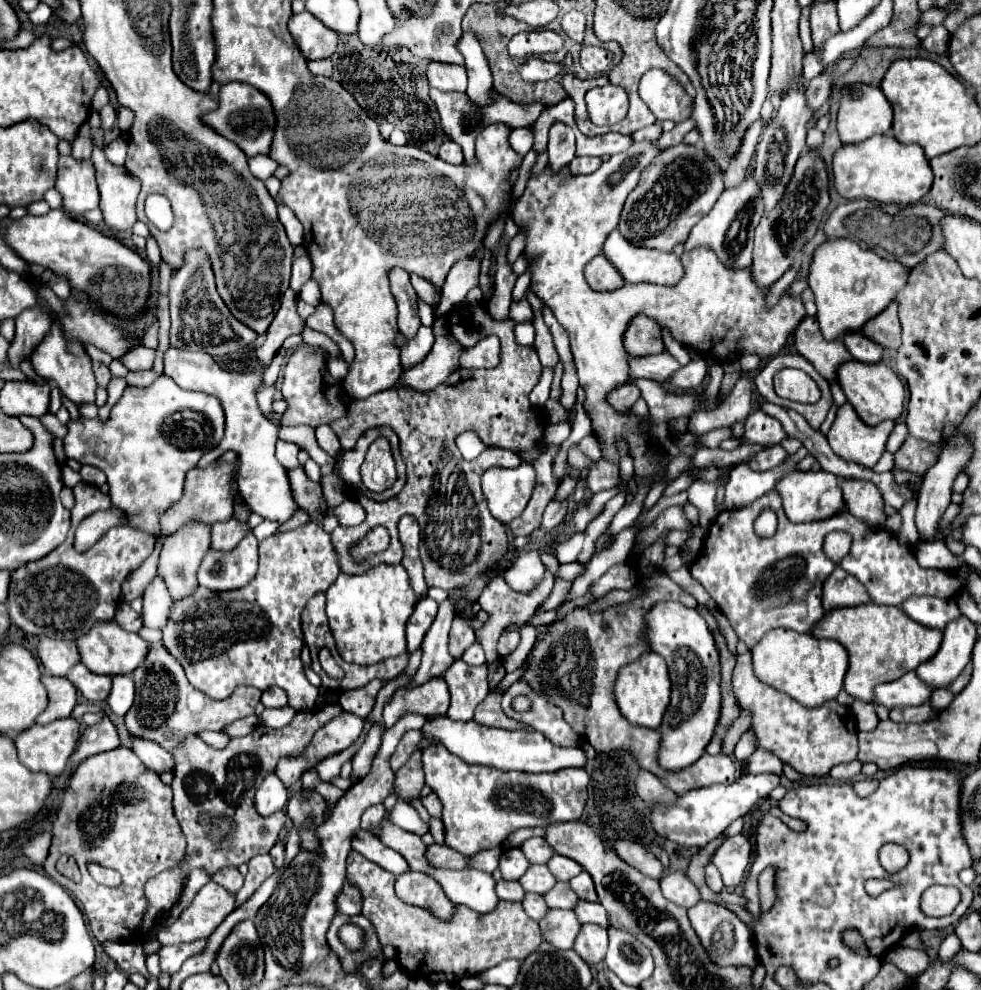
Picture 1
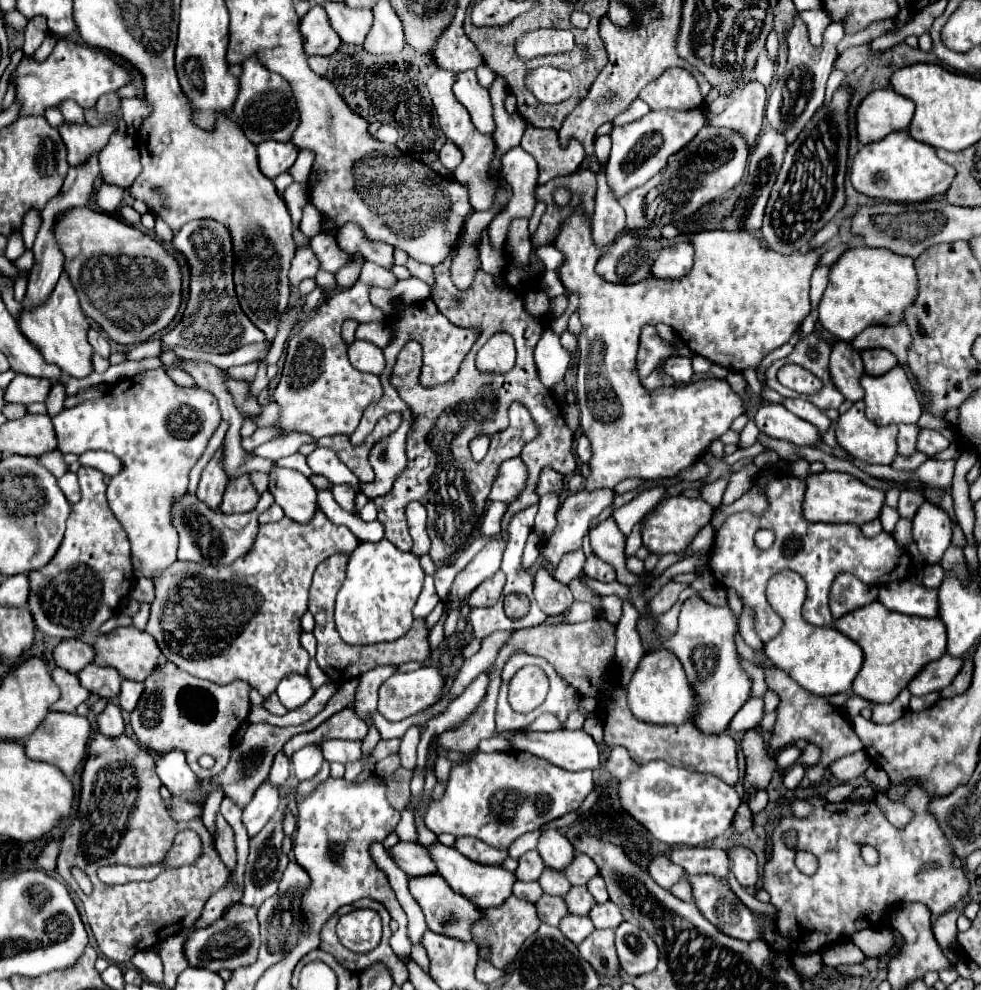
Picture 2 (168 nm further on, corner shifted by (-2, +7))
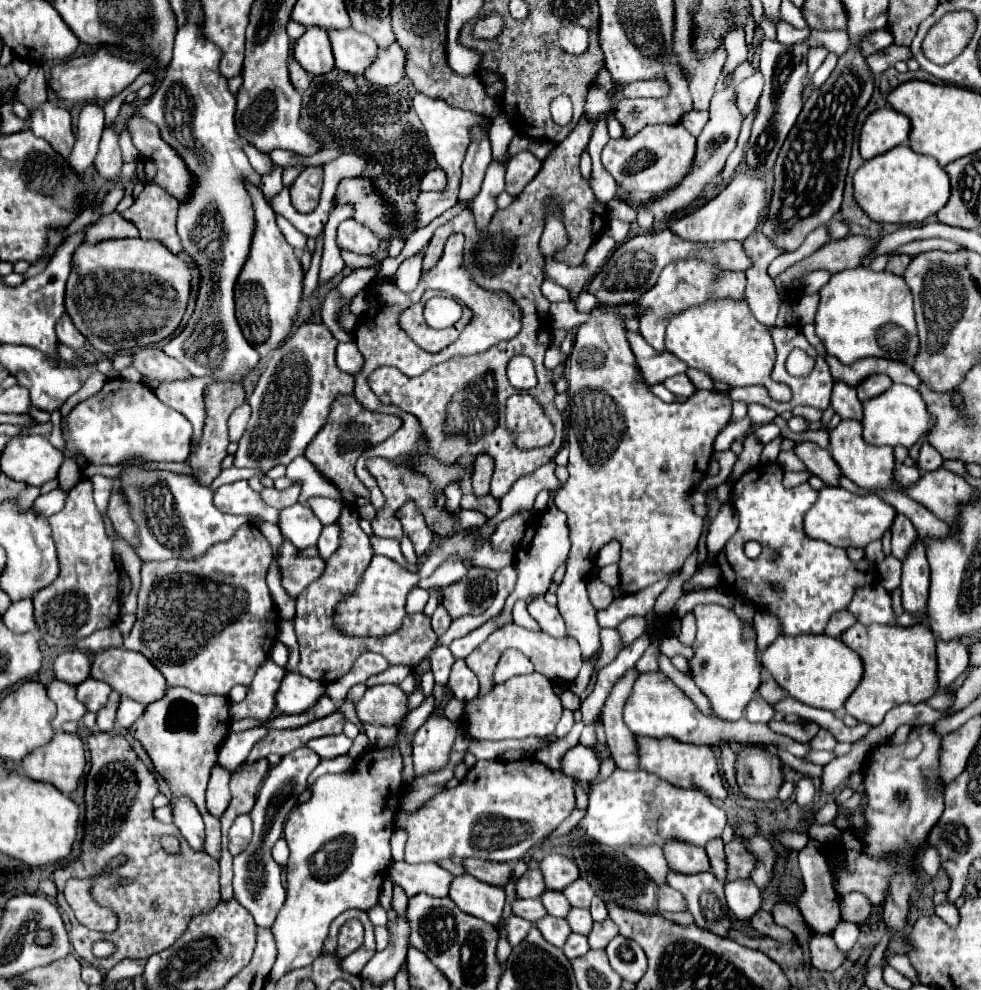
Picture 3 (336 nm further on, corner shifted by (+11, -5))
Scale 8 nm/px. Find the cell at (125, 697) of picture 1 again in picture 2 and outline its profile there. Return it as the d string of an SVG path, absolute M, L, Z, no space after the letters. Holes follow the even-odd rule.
M123 679L121 683L121 693L119 693L119 707L123 711L133 711L133 707L137 705L137 699L141 697L141 691L145 689L143 683L131 681L131 679Z

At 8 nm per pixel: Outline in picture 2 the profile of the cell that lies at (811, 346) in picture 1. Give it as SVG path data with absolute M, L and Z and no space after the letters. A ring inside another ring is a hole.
M835 343L831 351L831 379L835 387L843 393L849 401L861 401L861 375L863 375L863 361L861 355L849 343Z

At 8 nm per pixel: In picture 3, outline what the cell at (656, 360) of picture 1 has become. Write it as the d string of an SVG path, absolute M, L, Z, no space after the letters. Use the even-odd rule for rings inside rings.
M684 373L666 379L662 385L664 385L668 391L672 391L678 399L686 399L686 397L690 397L690 395L696 391L696 387L690 383L690 379L688 379Z

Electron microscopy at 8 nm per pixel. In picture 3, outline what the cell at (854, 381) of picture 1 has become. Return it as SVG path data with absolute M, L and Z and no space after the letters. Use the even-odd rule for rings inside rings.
M894 383L888 391L880 393L878 397L872 397L862 403L864 417L862 417L862 429L864 429L864 441L870 445L904 445L912 447L920 435L926 435L932 427L932 417L926 411L926 403L922 401L920 393L908 385Z

